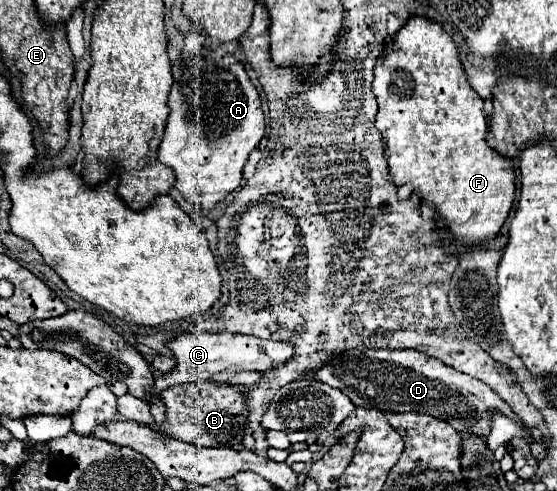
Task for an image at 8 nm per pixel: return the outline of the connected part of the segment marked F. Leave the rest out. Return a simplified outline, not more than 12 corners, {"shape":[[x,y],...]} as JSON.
{"shape":[[409,17],[375,65],[389,177],[483,243],[515,201],[453,37]]}

